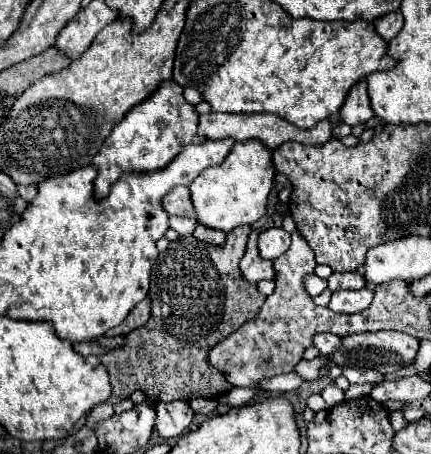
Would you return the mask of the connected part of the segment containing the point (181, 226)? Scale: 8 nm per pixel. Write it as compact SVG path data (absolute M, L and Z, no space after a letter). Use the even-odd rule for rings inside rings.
M171 216L169 222L171 222L171 228L177 230L181 236L185 236L185 234L193 234L195 224L197 224L193 218L179 218L179 216Z

